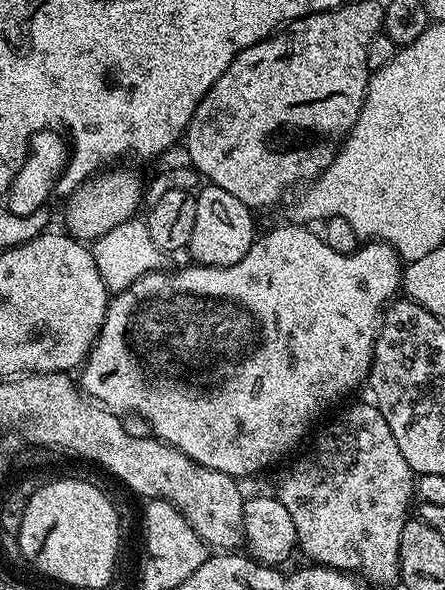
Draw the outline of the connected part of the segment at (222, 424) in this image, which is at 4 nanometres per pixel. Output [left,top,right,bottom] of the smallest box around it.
[81,223,401,479]

